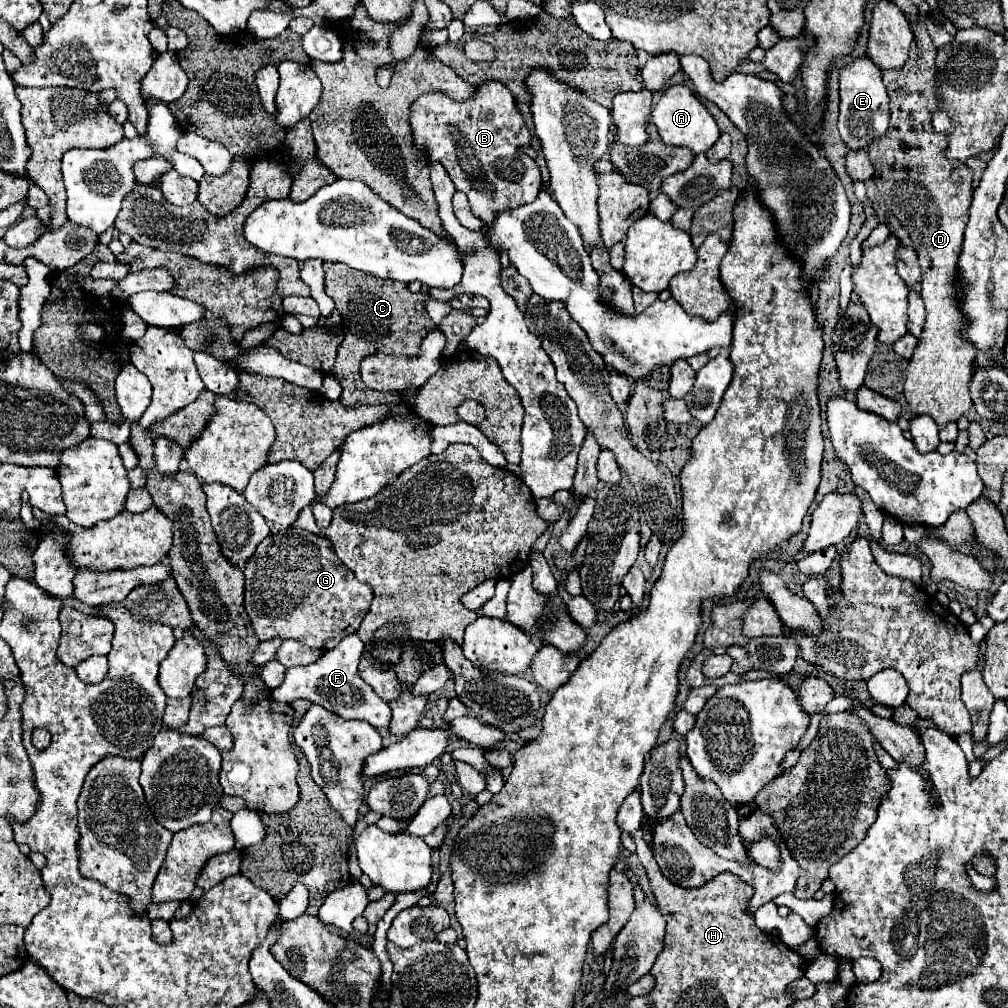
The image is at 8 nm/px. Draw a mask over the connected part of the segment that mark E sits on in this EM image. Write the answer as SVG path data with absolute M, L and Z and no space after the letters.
M856 57L852 63L840 69L840 117L838 117L838 131L842 141L850 149L864 149L872 143L874 137L882 135L888 129L890 119L890 97L886 85L882 81L880 67L868 57Z

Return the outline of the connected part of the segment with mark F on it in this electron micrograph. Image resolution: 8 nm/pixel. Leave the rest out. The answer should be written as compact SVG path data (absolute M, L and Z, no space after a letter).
M358 635L344 637L334 649L324 651L324 655L312 663L312 667L292 667L286 671L286 679L280 687L272 689L272 699L292 705L296 699L306 699L310 703L322 705L324 709L344 717L344 719L362 719L372 727L388 727L390 707L380 699L374 689L358 675L358 661L364 651L364 643Z

